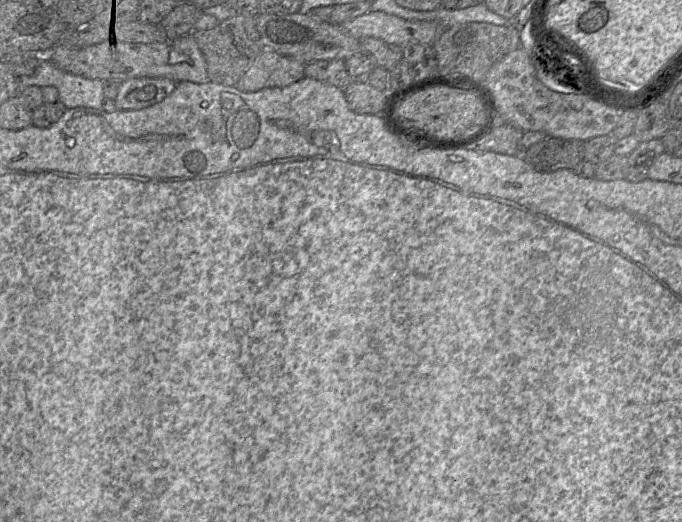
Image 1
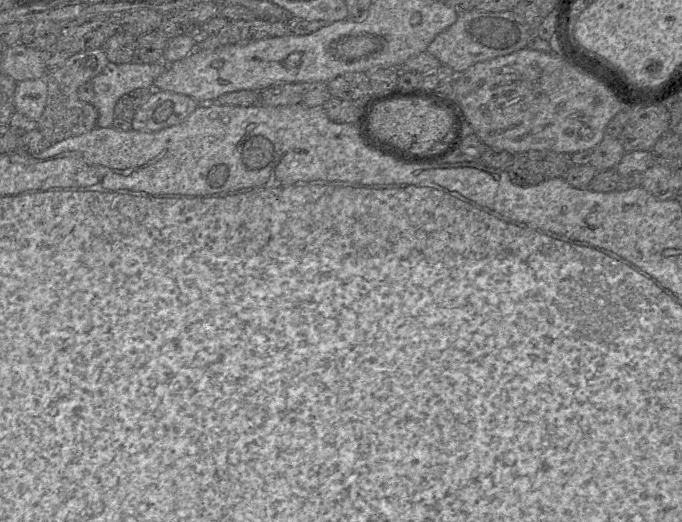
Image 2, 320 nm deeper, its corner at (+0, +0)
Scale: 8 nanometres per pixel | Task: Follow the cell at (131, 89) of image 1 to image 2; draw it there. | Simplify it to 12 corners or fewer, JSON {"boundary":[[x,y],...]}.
{"boundary":[[152,90],[131,120],[136,131],[156,132],[183,122],[199,103]]}

